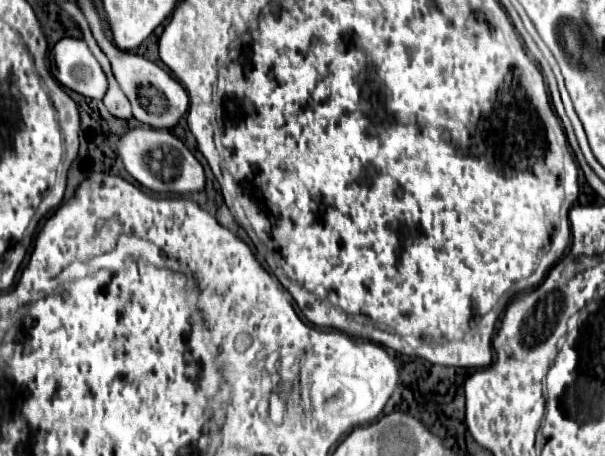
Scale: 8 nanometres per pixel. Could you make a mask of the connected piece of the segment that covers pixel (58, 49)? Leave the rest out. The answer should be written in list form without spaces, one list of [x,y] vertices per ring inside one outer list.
[[[64,37],[54,45],[52,55],[56,67],[54,77],[64,87],[92,99],[104,97],[104,91],[108,91],[108,79],[84,39]]]

